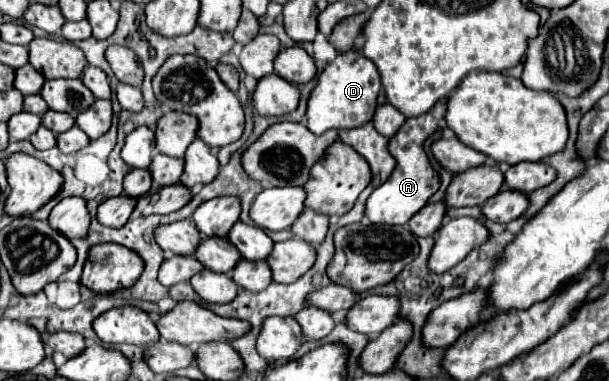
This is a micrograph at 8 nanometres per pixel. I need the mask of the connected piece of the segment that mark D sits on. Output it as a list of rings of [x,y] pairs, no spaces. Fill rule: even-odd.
[[[350,50],[350,52],[342,52],[334,62],[330,62],[318,76],[318,82],[308,98],[308,106],[306,106],[306,126],[310,132],[314,134],[324,134],[326,130],[342,130],[342,128],[352,128],[352,126],[362,126],[366,122],[370,122],[374,118],[376,112],[376,98],[380,92],[380,76],[376,74],[376,66],[372,66],[372,62],[368,62],[368,58],[360,56],[358,52]]]

